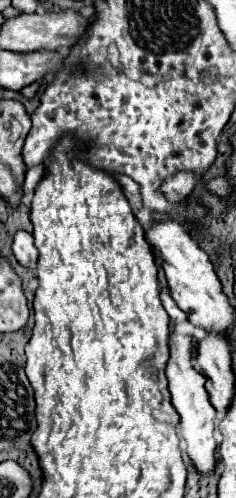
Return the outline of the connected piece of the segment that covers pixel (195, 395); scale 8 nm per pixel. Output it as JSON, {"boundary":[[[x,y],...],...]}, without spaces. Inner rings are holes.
{"boundary":[[[171,334],[171,358],[167,364],[167,378],[169,378],[169,392],[173,398],[173,406],[177,414],[181,416],[181,436],[185,442],[185,454],[189,456],[195,470],[205,478],[215,468],[215,452],[217,452],[217,438],[215,438],[215,408],[209,402],[207,390],[205,390],[205,378],[195,372],[191,364],[191,348],[193,338],[191,336],[179,336]]]}

